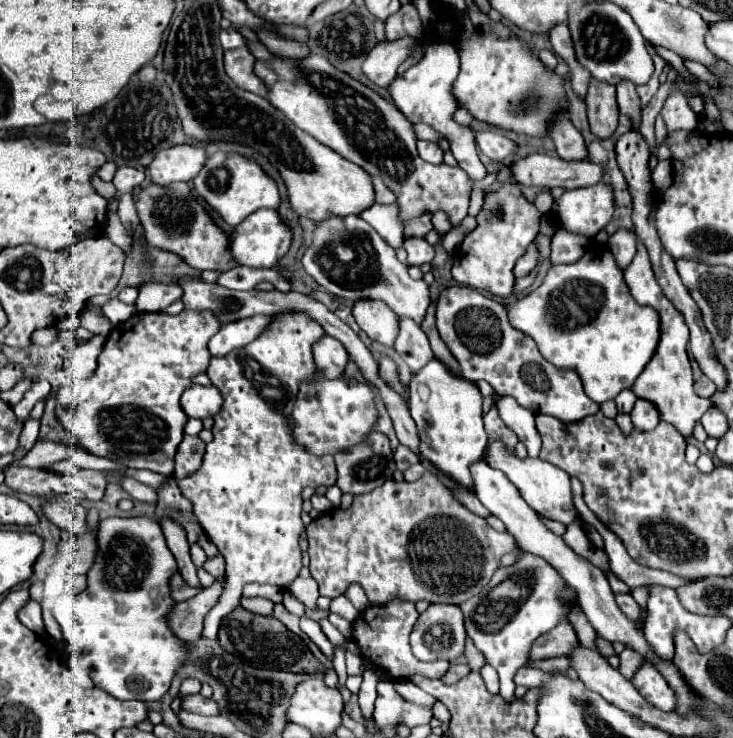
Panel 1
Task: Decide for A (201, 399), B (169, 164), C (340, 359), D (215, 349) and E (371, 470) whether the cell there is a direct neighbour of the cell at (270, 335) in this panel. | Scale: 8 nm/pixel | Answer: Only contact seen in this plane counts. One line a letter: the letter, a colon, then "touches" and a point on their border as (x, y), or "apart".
A: touches (222, 398)
B: apart
C: touches (312, 351)
D: touches (245, 344)
E: touches (336, 469)

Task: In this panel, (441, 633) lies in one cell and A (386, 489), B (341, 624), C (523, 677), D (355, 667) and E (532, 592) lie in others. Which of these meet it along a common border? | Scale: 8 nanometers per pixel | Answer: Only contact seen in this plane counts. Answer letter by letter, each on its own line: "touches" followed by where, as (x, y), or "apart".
A: touches (445, 603)
B: apart
C: apart
D: apart
E: touches (463, 620)

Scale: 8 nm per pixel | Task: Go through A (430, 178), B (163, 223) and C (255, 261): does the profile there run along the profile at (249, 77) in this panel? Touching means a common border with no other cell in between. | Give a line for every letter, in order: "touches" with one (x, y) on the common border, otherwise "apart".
A: touches (261, 78)
B: apart
C: apart

